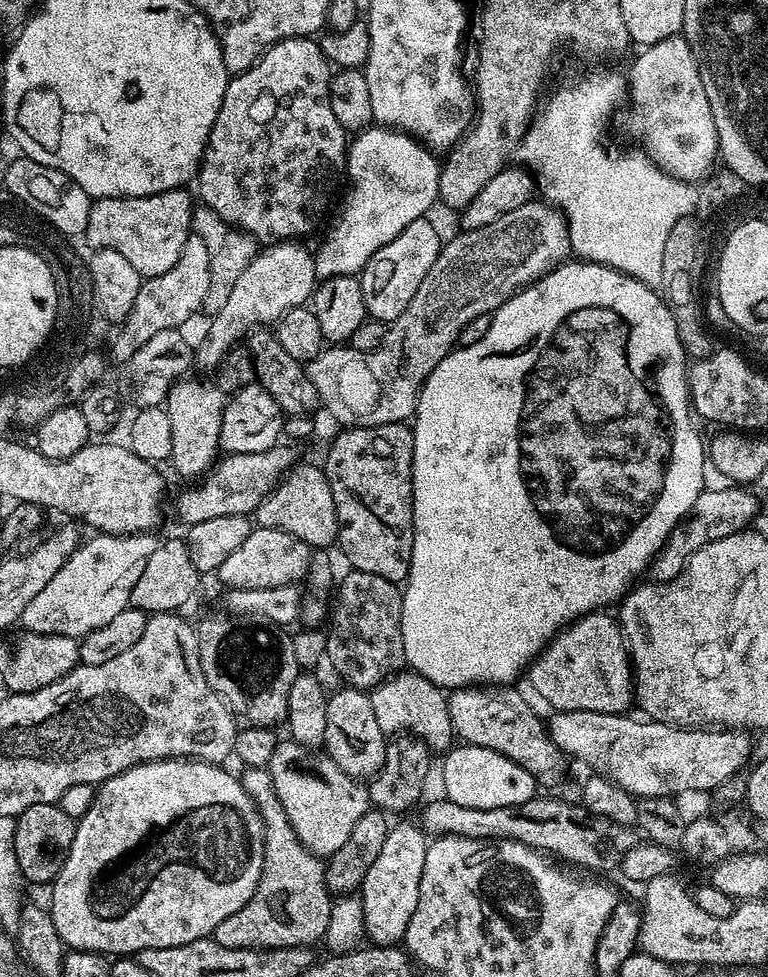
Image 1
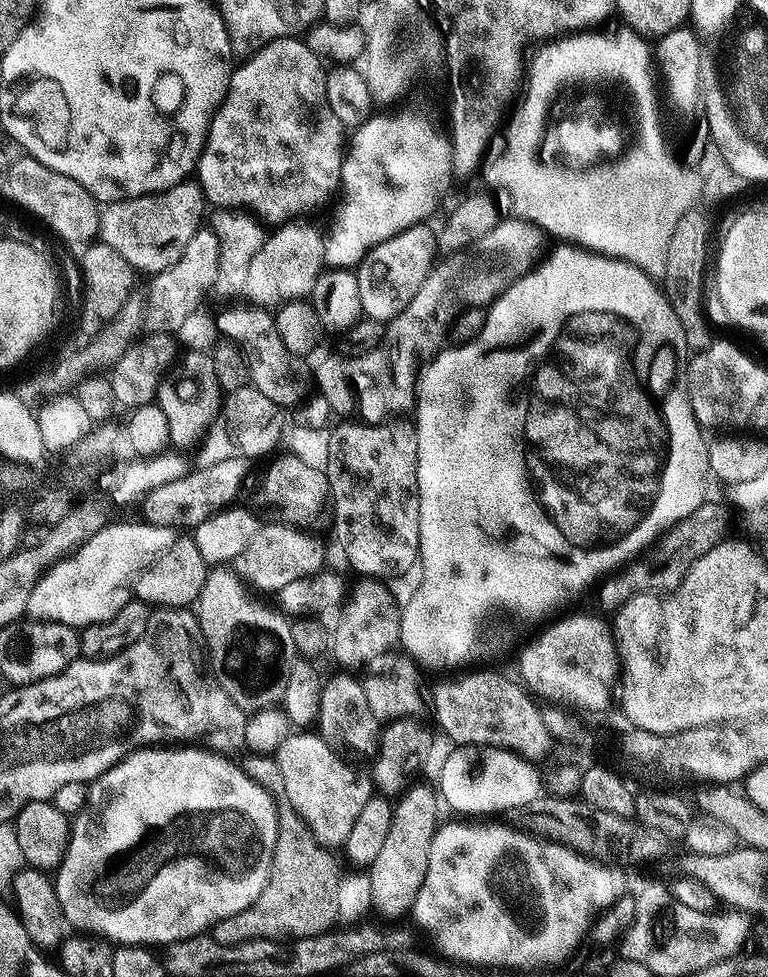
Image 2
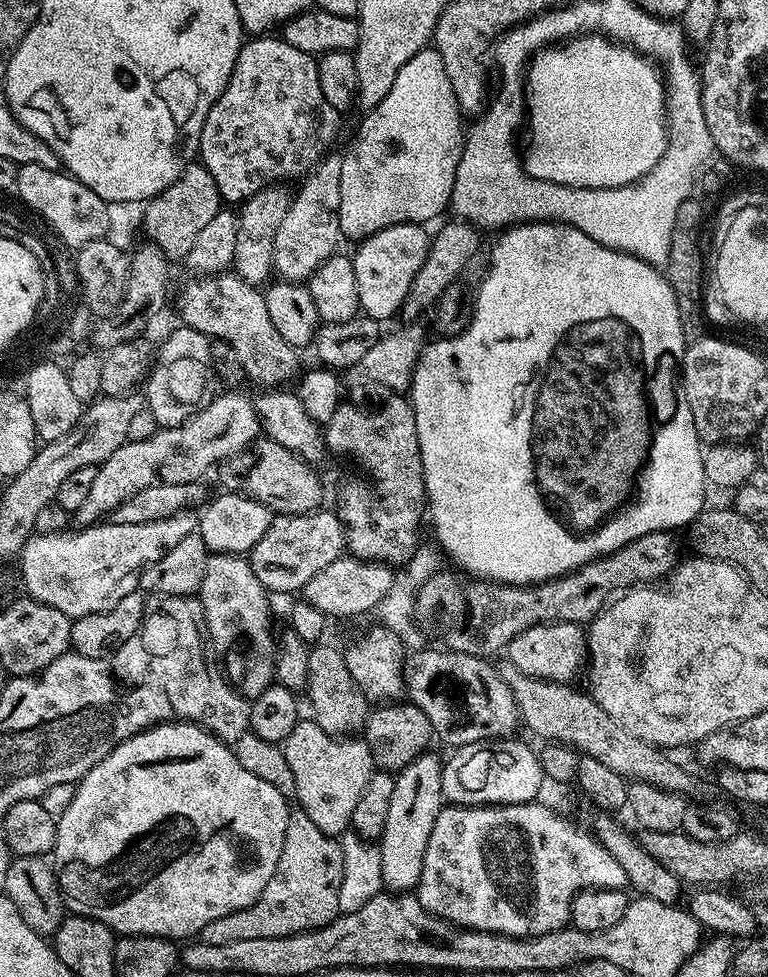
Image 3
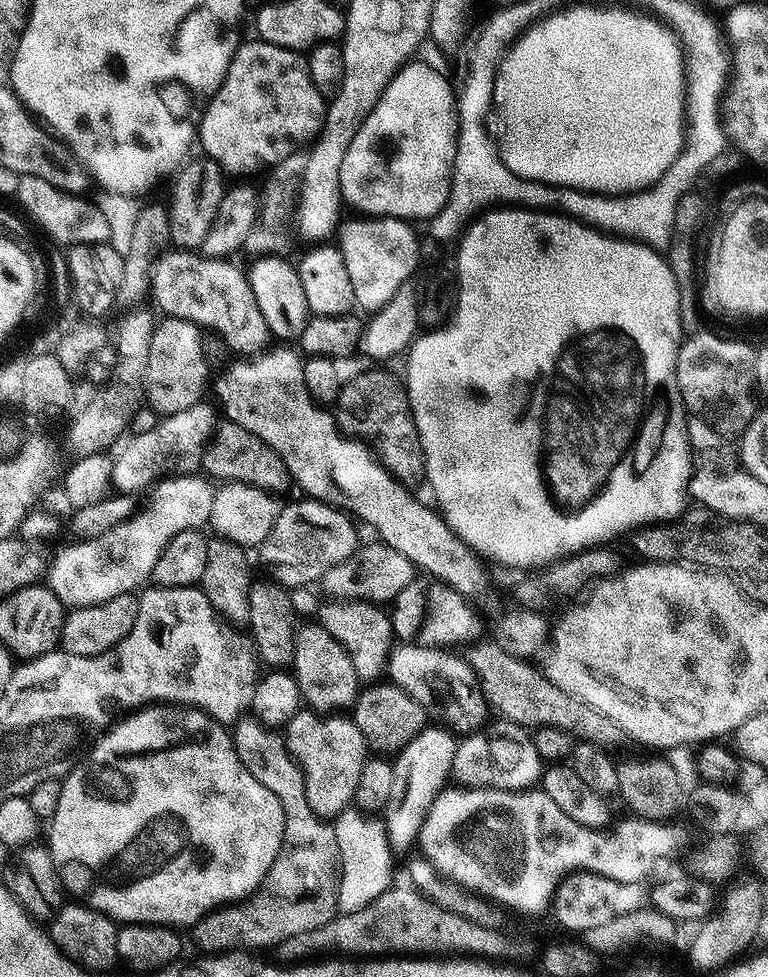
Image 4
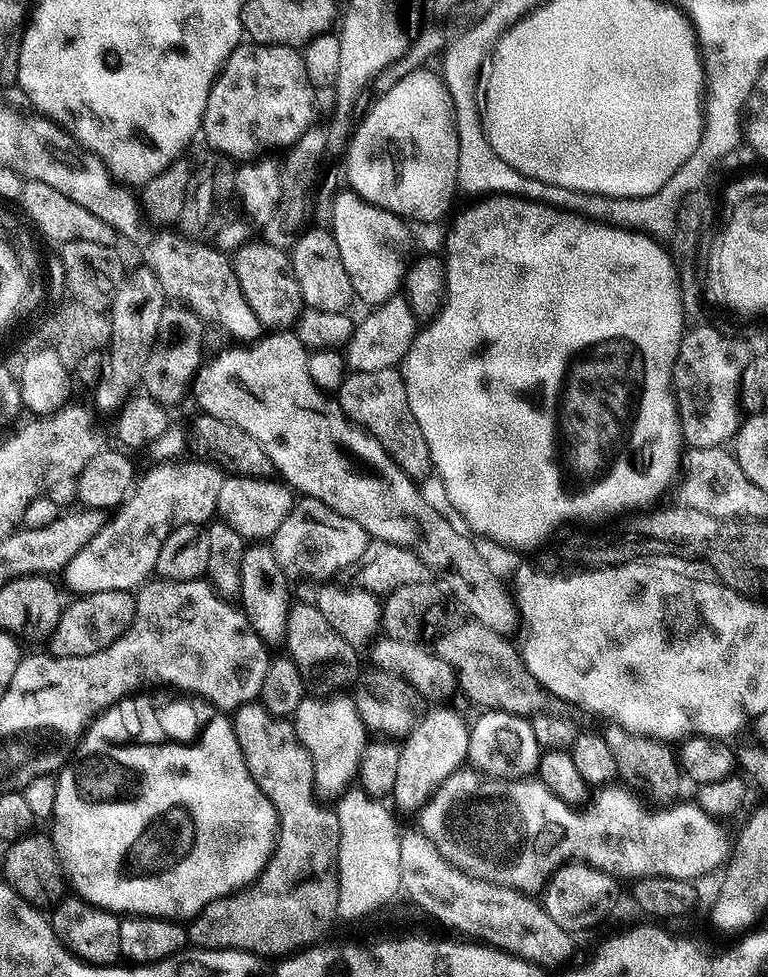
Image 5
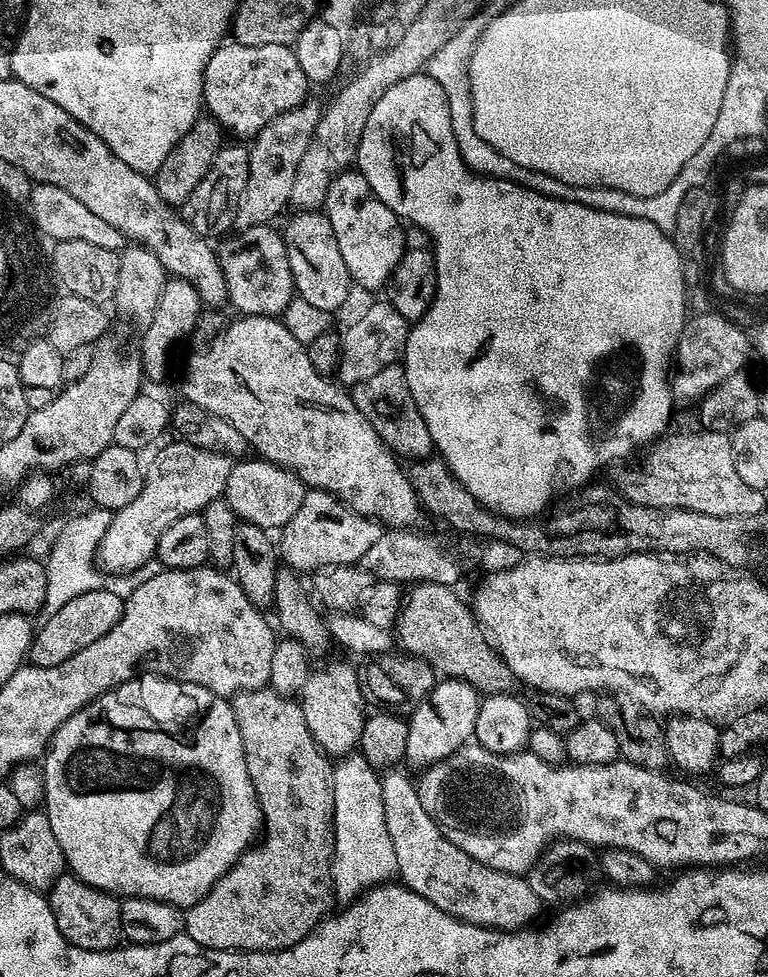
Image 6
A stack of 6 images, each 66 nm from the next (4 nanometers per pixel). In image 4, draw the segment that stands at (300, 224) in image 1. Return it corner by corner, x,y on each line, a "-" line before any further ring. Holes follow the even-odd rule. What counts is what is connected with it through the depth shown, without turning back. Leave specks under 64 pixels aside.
251,39
236,49
230,70
204,109
198,129
203,155
218,162
229,177
240,176
236,178
250,178
246,176
281,164
293,155
292,144
311,145
320,135
326,111
326,97
314,86
308,61
301,53

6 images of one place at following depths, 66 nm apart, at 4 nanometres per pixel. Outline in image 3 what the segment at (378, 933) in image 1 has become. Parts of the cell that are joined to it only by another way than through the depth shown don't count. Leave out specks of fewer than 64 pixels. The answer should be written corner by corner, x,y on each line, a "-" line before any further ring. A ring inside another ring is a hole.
423,754
413,758
401,772
395,773
390,811
386,813
386,826
378,841
384,888
389,893
407,893
420,882
426,842
430,842
430,830
434,830
436,816
446,804
442,790
443,769
441,757

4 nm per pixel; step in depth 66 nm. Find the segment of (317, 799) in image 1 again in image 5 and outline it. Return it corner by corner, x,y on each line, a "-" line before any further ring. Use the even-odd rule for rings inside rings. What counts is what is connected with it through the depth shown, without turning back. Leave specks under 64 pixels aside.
324,694
324,697
305,695
291,717
300,744
312,759
312,782
316,793
328,802
335,801
353,787
364,747
370,743
370,733
358,714
355,699
351,695
344,695
348,694

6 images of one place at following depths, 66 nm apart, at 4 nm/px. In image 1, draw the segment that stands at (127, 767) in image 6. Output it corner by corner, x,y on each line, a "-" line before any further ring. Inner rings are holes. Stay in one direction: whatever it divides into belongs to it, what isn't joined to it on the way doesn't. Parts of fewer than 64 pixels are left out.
177,758
174,760
151,760
149,764
135,764
133,768
128,768
125,772
119,772
117,776
112,776
109,780
104,781
103,784
96,788
95,800
85,810
84,816
75,821
76,833
72,839
72,845
68,851
66,862
62,866
62,870
57,874
56,879
50,885
52,891
52,904
50,903
50,911
52,914
52,921
54,922
54,930
58,930
58,934
62,938
62,942
69,949
78,952
102,952
112,958
124,958
129,954
135,954
146,950
150,946
182,946
185,942
194,942
203,936
212,936
216,931
216,927
223,922
226,918
230,918
230,914
234,914
238,910
242,910
242,906
246,906
246,902
250,902
250,898
254,894
254,890
260,881
260,874
262,862
264,861
264,842
262,839
262,825
259,819
252,818
249,822
248,828
244,825
244,815
248,812
251,813
253,802
248,797
248,792
244,789
243,784
235,775
231,776
230,773
224,769
220,764
209,764
206,760
194,760
191,758

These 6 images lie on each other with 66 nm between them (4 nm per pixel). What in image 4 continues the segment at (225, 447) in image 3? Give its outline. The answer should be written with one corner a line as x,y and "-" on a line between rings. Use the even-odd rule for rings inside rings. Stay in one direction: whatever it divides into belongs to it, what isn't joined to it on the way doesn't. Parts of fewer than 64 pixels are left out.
201,402
190,410
157,419
155,426
146,433
129,435
119,445
120,453
112,456
111,487
120,494
140,494
144,487
155,485
161,478
195,473
200,459
205,459
206,449
218,424
217,409
213,408
208,402

